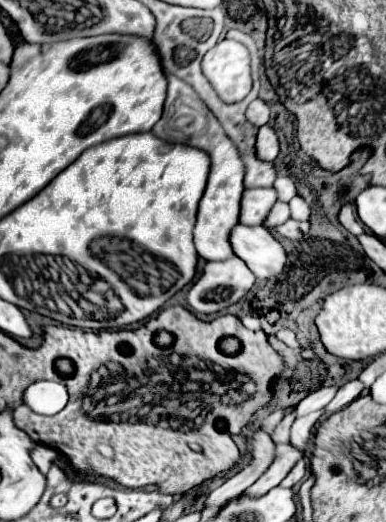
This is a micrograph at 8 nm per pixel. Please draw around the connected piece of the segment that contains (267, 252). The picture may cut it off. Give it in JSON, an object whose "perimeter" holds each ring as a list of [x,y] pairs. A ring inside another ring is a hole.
{"perimeter":[[[236,224],[230,232],[230,244],[234,254],[246,262],[256,278],[268,280],[282,274],[286,250],[264,226]]]}

